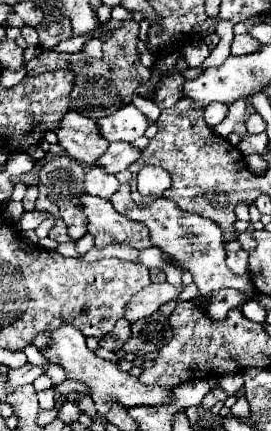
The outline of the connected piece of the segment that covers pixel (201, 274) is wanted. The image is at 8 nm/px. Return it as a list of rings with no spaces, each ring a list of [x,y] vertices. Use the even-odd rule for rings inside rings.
[[[123,183],[119,187],[119,191],[113,195],[111,203],[121,215],[125,215],[133,221],[141,221],[151,231],[153,245],[159,247],[161,251],[169,253],[171,257],[177,257],[183,263],[183,269],[189,269],[193,273],[199,295],[209,295],[211,291],[221,291],[221,289],[227,289],[227,287],[243,291],[245,295],[255,293],[255,287],[253,287],[249,277],[239,277],[231,269],[227,269],[227,265],[225,265],[225,245],[221,241],[221,229],[213,221],[209,221],[205,217],[199,217],[195,213],[185,213],[185,211],[177,209],[173,201],[167,201],[167,199],[161,199],[161,197],[155,199],[153,203],[149,203],[149,207],[139,209],[137,203],[131,199],[131,189],[129,189],[127,183]]]

